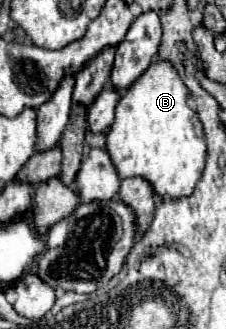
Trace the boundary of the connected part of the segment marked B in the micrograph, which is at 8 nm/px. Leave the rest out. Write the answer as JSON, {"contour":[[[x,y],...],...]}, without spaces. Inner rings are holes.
{"contour":[[[165,59],[153,61],[151,67],[137,81],[133,81],[133,85],[123,93],[121,101],[117,103],[115,121],[107,131],[107,151],[121,179],[139,175],[147,179],[153,185],[155,193],[161,195],[163,199],[187,197],[193,193],[197,181],[201,179],[203,167],[205,167],[207,147],[205,147],[203,125],[197,113],[189,107],[187,99],[189,99],[189,89],[181,81],[173,63]]]}

